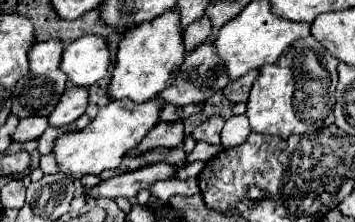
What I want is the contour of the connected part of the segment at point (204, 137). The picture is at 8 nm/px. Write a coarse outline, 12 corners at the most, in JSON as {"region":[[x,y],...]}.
{"region":[[222,115],[208,117],[192,137],[196,141],[220,143]]}

